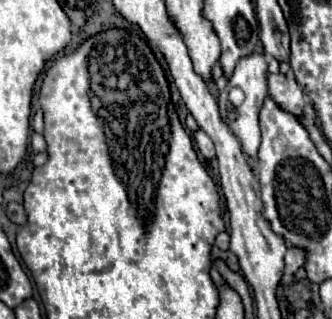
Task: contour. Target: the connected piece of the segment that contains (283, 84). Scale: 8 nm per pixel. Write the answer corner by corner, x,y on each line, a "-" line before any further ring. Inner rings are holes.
268,74
268,86
270,86
268,94
276,98
276,102
284,106
284,110
296,114
298,118
302,116
304,94
302,94
302,88
298,88
298,84
292,78
284,74

